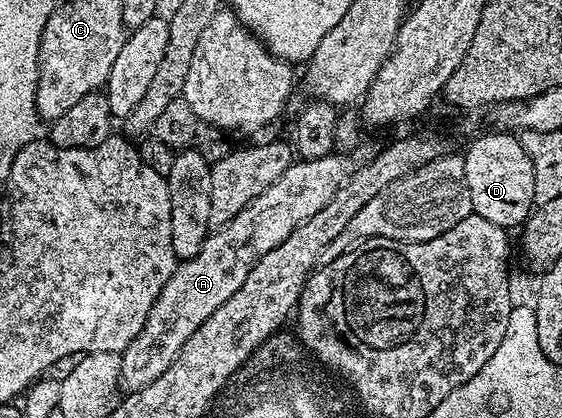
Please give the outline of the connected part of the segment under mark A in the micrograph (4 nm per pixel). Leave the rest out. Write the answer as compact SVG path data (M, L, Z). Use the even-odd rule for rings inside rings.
M331 154L315 160L295 159L294 163L288 166L288 170L284 170L284 174L276 178L276 182L268 186L268 190L264 190L264 194L248 202L248 206L244 206L240 214L225 221L219 227L222 228L219 232L218 229L211 231L200 254L196 254L196 258L179 263L172 278L168 278L164 290L160 290L160 298L156 298L148 314L148 322L144 330L120 353L122 358L121 387L127 393L148 386L148 382L156 382L156 378L160 378L160 374L164 374L164 370L172 366L184 342L188 342L188 338L192 338L192 334L196 334L196 330L200 330L200 326L204 326L204 322L208 322L208 318L212 318L212 314L216 314L216 310L220 310L220 306L224 306L224 302L228 302L228 298L232 298L232 294L236 294L240 286L244 286L244 278L252 274L252 266L256 266L256 262L260 262L260 258L264 258L268 250L276 250L276 246L280 246L280 242L284 242L284 238L288 238L288 234L292 234L296 226L308 222L308 218L316 214L316 210L324 210L324 206L332 202L336 190L340 190L340 186L350 177L352 171L350 160L351 157L346 154Z

